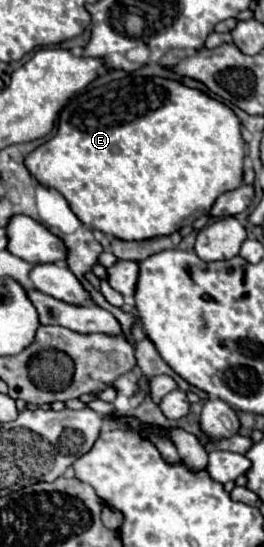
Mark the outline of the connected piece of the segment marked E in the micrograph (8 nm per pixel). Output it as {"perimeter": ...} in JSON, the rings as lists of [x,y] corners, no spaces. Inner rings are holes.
{"perimeter":[[[113,74],[105,84],[97,84],[81,94],[77,94],[77,98],[71,98],[69,104],[63,108],[61,116],[59,116],[59,126],[57,126],[57,134],[47,140],[45,144],[41,144],[39,148],[35,148],[25,164],[27,170],[31,172],[31,176],[43,184],[45,188],[55,188],[57,192],[61,192],[65,196],[65,200],[71,204],[71,210],[75,212],[75,216],[87,226],[87,228],[95,228],[101,230],[107,236],[115,236],[119,240],[147,240],[147,238],[155,238],[155,236],[169,236],[171,232],[177,232],[183,226],[193,224],[199,216],[203,216],[213,202],[223,194],[223,192],[231,192],[235,188],[241,186],[243,182],[243,140],[241,140],[241,122],[239,118],[233,114],[231,108],[227,108],[225,104],[209,98],[207,94],[187,88],[181,82],[175,80],[165,80],[159,76],[137,76],[137,74]]]}

